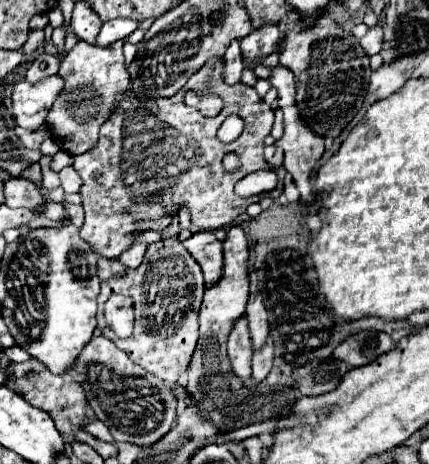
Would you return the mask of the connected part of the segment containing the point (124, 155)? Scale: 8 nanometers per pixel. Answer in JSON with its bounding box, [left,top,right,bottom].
[74,58,274,258]

